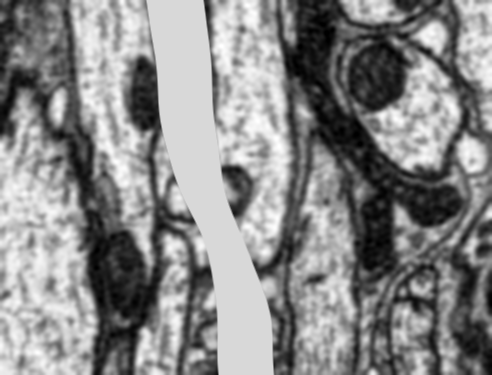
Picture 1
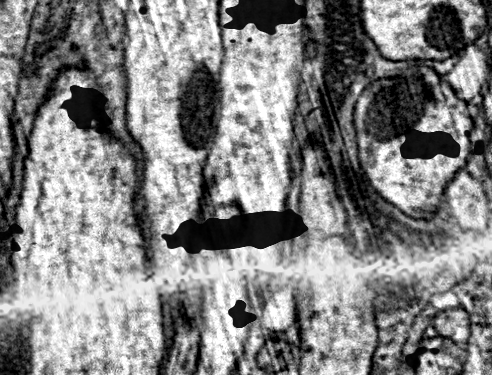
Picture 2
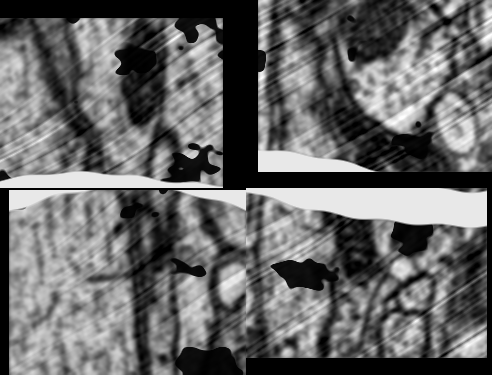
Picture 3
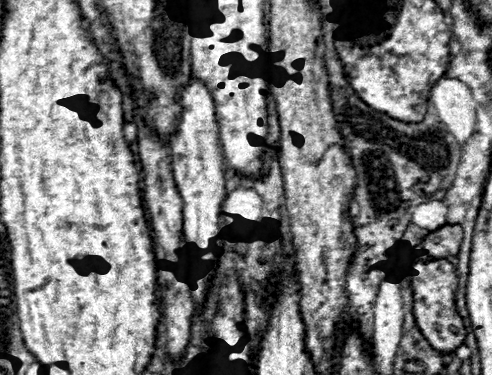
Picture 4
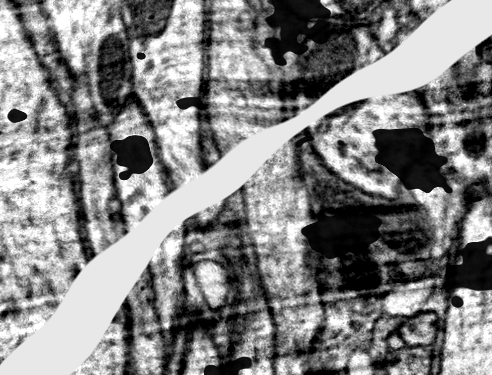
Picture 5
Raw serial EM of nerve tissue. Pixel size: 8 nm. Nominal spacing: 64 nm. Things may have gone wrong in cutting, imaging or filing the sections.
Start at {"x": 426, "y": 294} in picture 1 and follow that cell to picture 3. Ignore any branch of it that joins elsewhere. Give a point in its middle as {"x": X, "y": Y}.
{"x": 413, "y": 298}

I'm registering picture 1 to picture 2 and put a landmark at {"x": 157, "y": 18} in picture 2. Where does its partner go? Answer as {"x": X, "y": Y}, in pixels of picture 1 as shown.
{"x": 95, "y": 1}

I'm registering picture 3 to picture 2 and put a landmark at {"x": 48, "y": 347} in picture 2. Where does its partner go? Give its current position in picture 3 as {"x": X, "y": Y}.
{"x": 24, "y": 364}

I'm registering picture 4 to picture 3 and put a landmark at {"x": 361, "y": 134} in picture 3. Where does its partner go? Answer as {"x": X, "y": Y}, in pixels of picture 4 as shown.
{"x": 361, "y": 127}

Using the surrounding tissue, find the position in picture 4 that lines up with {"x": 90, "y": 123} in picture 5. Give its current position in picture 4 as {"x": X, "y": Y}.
{"x": 144, "y": 75}

